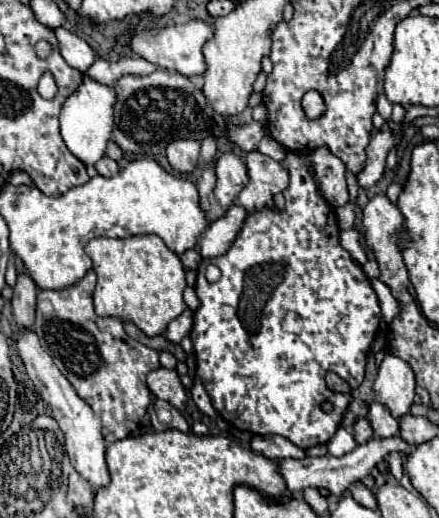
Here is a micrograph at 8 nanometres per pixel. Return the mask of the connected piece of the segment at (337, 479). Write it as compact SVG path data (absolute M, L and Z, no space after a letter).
M390 437L390 439L372 439L366 445L358 445L354 451L342 455L342 457L334 457L334 455L324 455L324 457L306 457L306 459L278 459L278 473L282 475L288 491L292 495L304 491L306 487L326 487L330 489L334 499L340 499L342 493L354 483L360 481L362 477L366 477L370 473L372 467L376 467L380 461L384 461L384 457L392 451L400 451L400 453L410 453L410 447L406 441L402 441L400 437Z

